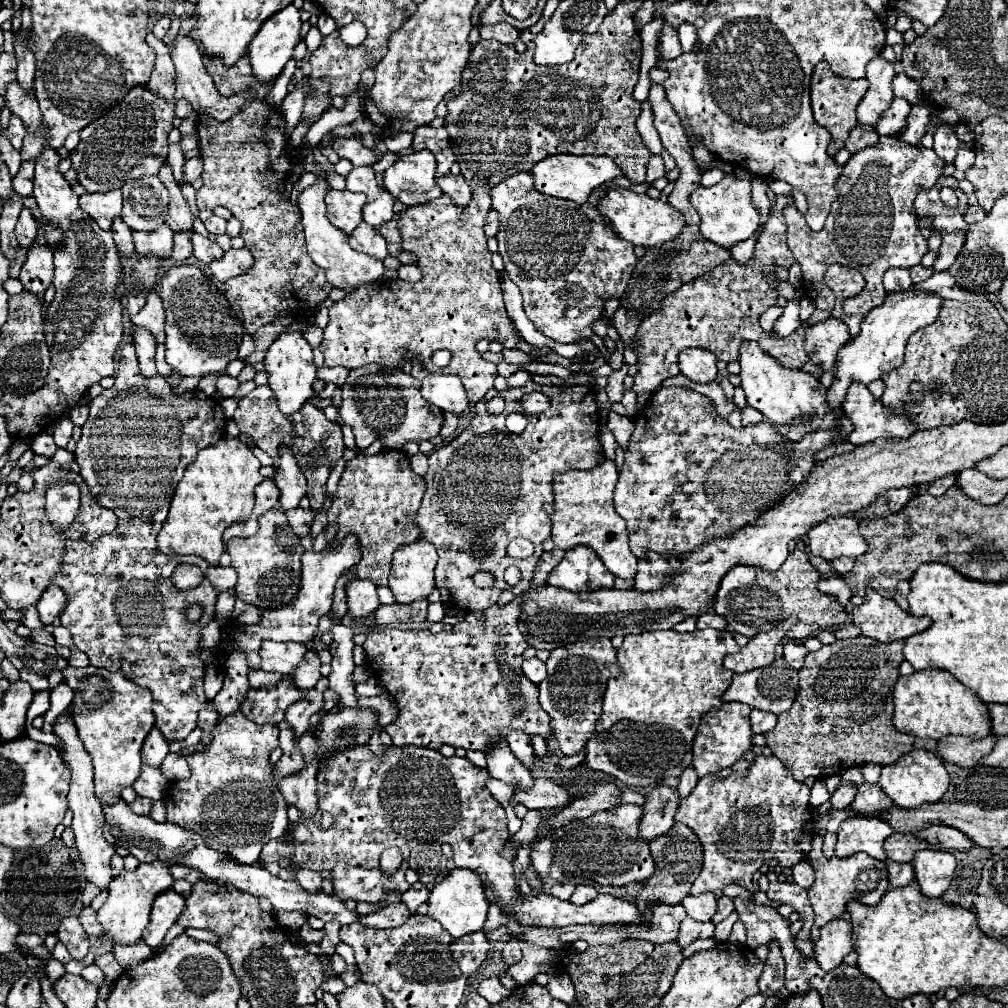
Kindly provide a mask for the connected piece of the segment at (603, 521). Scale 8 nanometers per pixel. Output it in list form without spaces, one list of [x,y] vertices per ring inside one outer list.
[[[604,460],[592,470],[568,470],[554,474],[554,512],[552,512],[552,540],[558,548],[570,550],[578,544],[592,548],[604,566],[618,578],[636,576],[636,556],[628,546],[626,522],[612,506],[612,492],[618,480],[618,470],[612,460]]]

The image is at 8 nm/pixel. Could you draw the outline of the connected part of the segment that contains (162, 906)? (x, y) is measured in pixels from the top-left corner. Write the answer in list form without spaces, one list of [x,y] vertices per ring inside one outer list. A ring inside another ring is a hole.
[[[174,890],[162,892],[162,896],[158,896],[158,900],[154,900],[150,924],[146,926],[142,940],[150,948],[158,948],[162,944],[168,928],[178,920],[182,910],[184,910],[184,898],[180,894],[176,894]]]

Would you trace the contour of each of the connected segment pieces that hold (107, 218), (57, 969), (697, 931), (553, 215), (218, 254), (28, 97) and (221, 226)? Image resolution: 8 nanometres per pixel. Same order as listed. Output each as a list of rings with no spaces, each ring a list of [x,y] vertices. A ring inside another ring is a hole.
[[[110,190],[100,194],[80,196],[80,208],[104,230],[110,228],[112,218],[122,212],[122,192]]]
[[[50,960],[48,964],[46,964],[46,976],[48,976],[48,980],[54,984],[60,976],[64,974],[64,964],[60,964],[60,962],[56,962],[56,960]]]
[[[686,916],[686,920],[682,920],[682,924],[680,924],[680,936],[676,938],[676,944],[682,944],[682,948],[686,948],[690,942],[694,942],[698,938],[712,938],[712,932],[714,932],[712,922],[700,924]]]
[[[520,172],[512,178],[508,178],[506,182],[500,182],[498,186],[494,186],[490,190],[490,198],[492,198],[492,208],[498,212],[500,216],[500,232],[496,234],[496,240],[498,240],[498,248],[500,248],[500,254],[504,258],[504,266],[506,266],[506,272],[508,276],[512,278],[512,282],[520,288],[520,294],[524,298],[524,310],[526,310],[526,316],[530,318],[530,322],[548,338],[552,338],[554,342],[562,342],[562,344],[570,344],[570,342],[576,342],[580,338],[590,338],[592,336],[592,322],[598,320],[604,312],[604,302],[612,296],[620,298],[626,290],[626,284],[636,268],[636,262],[638,258],[634,256],[634,246],[632,244],[626,244],[626,240],[618,240],[618,236],[614,236],[614,232],[610,232],[610,228],[606,228],[606,220],[598,218],[598,208],[590,206],[590,204],[574,204],[570,200],[560,200],[560,198],[550,198],[550,196],[542,196],[540,192],[534,190],[534,178],[530,176],[530,172]]]
[[[200,234],[192,236],[192,246],[194,246],[194,256],[202,262],[202,264],[210,264],[214,260],[220,260],[224,256],[224,252],[220,250],[220,246]]]
[[[10,82],[6,86],[6,106],[12,114],[20,116],[24,126],[32,132],[40,132],[42,130],[42,114],[38,108],[38,100],[36,94],[28,88],[22,88],[18,82]]]
[[[212,216],[208,222],[204,222],[204,226],[206,226],[206,230],[208,230],[210,234],[224,234],[224,230],[226,230],[226,220],[224,220],[224,218],[218,218],[218,216]]]

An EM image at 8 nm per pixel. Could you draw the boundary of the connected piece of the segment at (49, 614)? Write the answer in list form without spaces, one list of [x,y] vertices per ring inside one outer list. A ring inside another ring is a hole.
[[[52,586],[46,588],[46,592],[42,594],[42,600],[38,600],[38,604],[36,604],[38,606],[38,614],[40,614],[40,622],[44,626],[54,622],[54,618],[62,610],[64,600],[66,600],[66,596],[64,596],[64,592],[60,588],[52,588]]]

